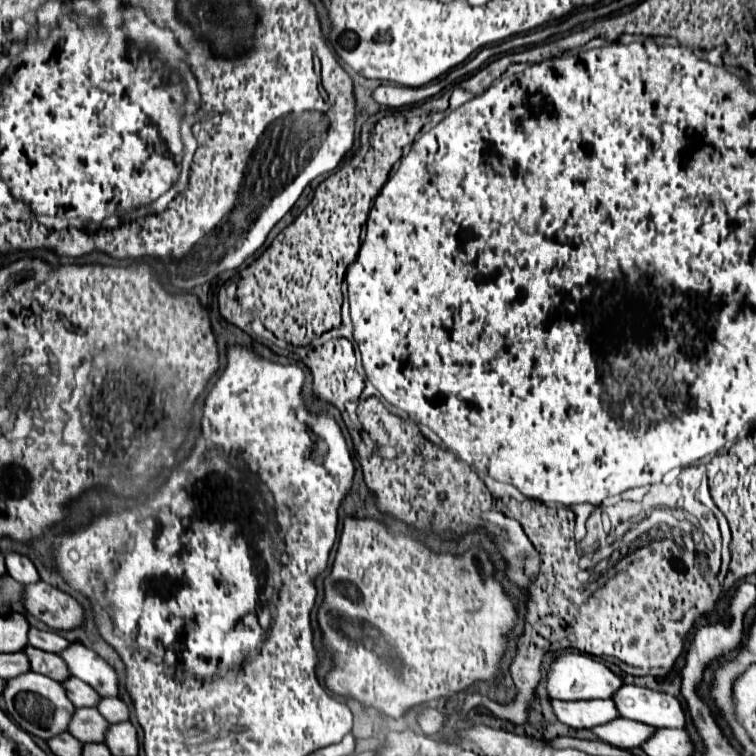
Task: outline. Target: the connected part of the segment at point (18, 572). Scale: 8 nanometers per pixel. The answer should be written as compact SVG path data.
M7 551L5 553L5 567L7 567L7 573L17 579L21 585L25 583L33 583L33 581L39 581L39 575L37 575L37 569L35 565L29 561L29 557L25 555L19 555L15 551Z

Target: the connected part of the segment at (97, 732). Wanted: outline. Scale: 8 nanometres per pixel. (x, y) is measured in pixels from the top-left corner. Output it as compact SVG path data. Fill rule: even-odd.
M95 707L75 709L75 713L69 721L69 733L75 739L79 739L81 743L87 743L87 741L101 743L101 735L105 733L105 727L109 727L109 723L105 719L101 719L101 715Z

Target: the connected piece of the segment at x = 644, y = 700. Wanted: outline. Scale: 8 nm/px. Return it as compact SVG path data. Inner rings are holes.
M623 685L611 695L617 711L625 719L647 723L651 727L681 727L685 725L685 711L681 703L667 693L651 691L647 687Z

